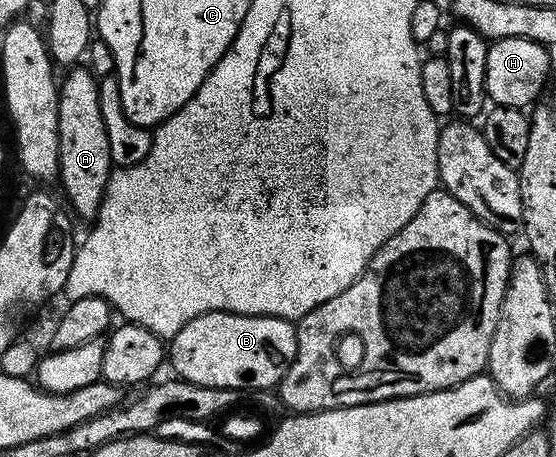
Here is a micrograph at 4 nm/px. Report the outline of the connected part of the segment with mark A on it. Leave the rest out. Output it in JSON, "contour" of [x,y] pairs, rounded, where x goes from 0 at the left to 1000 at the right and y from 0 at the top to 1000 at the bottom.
{"contour":[[[138,142],[121,158],[117,173],[104,182],[101,210],[101,245],[104,247],[104,335],[108,337],[108,370],[104,400],[115,407],[113,433],[122,433],[121,451],[131,464],[138,462],[156,484],[171,481],[173,466],[180,457],[180,442],[187,429],[187,416],[194,403],[194,389],[203,379],[201,346],[198,344],[198,306],[191,300],[191,274],[183,274],[183,230],[176,230],[176,204],[180,186],[171,164],[156,144]]]}

